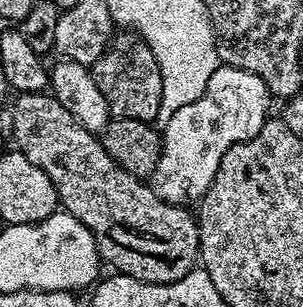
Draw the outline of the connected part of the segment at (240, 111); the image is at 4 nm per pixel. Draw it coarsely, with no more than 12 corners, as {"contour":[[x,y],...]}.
{"contour":[[218,65],[163,125],[163,201],[209,192],[237,143],[270,118],[265,80]]}

